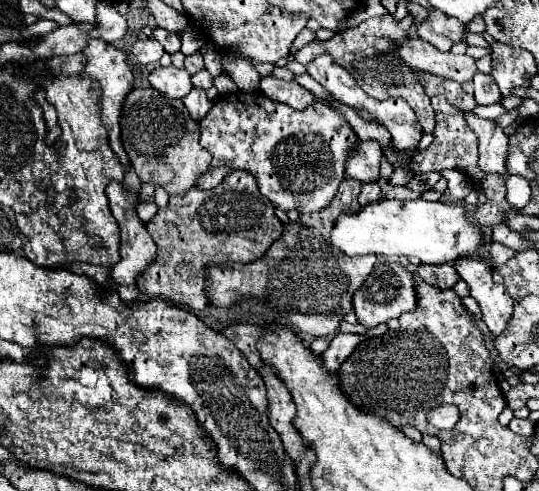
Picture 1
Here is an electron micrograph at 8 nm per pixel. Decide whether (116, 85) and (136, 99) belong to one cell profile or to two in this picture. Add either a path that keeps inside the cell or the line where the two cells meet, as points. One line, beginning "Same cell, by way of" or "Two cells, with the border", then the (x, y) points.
Two cells, with the border (130, 166), (127, 153), (121, 142), (119, 122), (125, 98), (134, 88)

